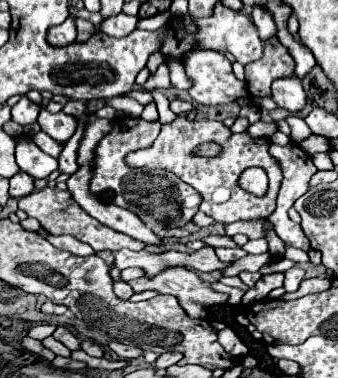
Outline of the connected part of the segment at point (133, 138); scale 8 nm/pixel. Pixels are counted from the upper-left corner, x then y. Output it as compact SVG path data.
M116 118L114 120L114 132L106 134L98 148L96 148L96 160L94 160L94 178L90 182L90 188L94 194L102 194L106 190L112 190L116 196L116 204L122 208L132 210L144 224L148 226L160 226L160 228L184 228L188 222L192 222L194 214L200 206L200 192L196 192L190 184L176 178L176 174L168 170L138 170L130 168L124 158L128 152L148 148L154 144L156 136L160 132L160 124L146 122L142 118Z

